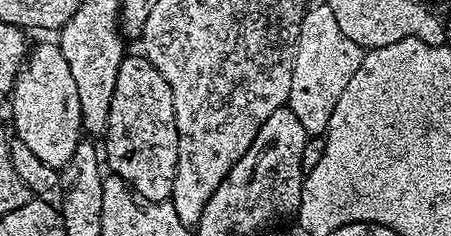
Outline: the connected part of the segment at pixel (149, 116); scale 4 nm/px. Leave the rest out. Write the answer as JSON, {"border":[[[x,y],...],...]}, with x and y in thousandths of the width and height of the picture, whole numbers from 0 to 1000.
{"border":[[[315,229],[277,233],[275,258],[262,280],[262,347],[253,347],[253,415],[244,415],[244,500],[239,504],[239,551],[226,581],[226,661],[244,708],[246,742],[271,754],[290,809],[299,814],[304,835],[315,847],[330,847],[348,864],[355,847],[370,847],[379,835],[386,805],[386,737],[395,703],[395,585],[399,555],[390,530],[390,487],[386,483],[386,415],[377,364],[368,347],[368,331],[359,331],[359,314],[350,314],[350,297],[319,242]]]}

